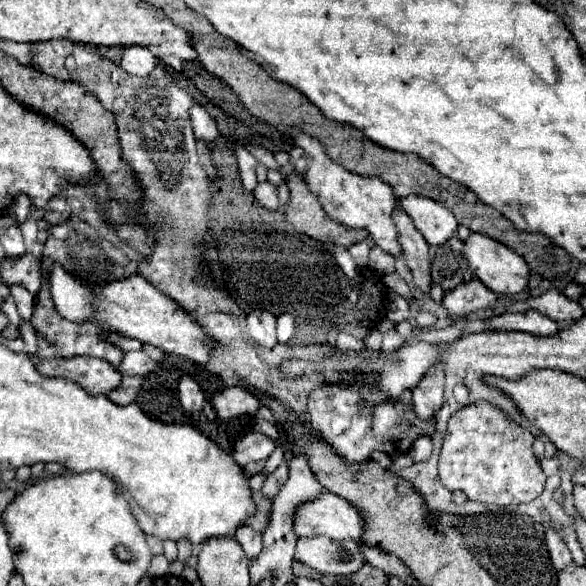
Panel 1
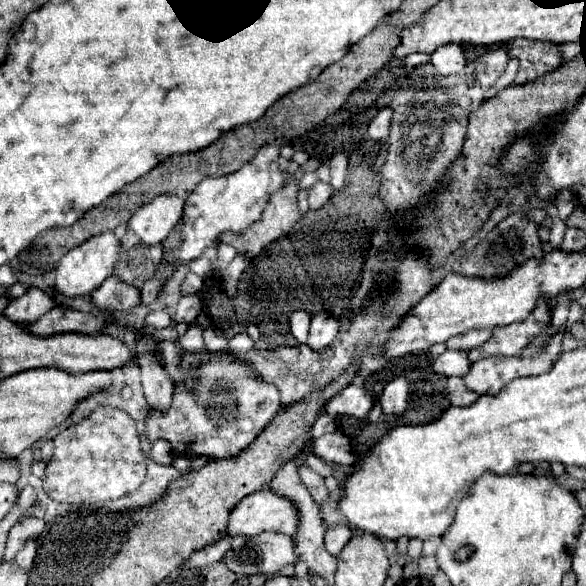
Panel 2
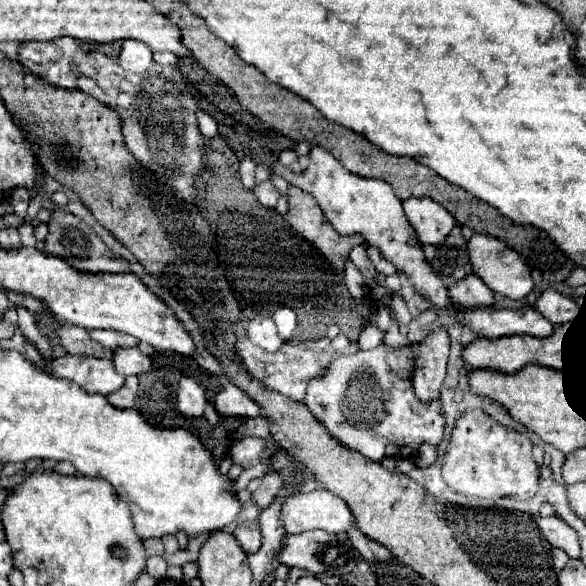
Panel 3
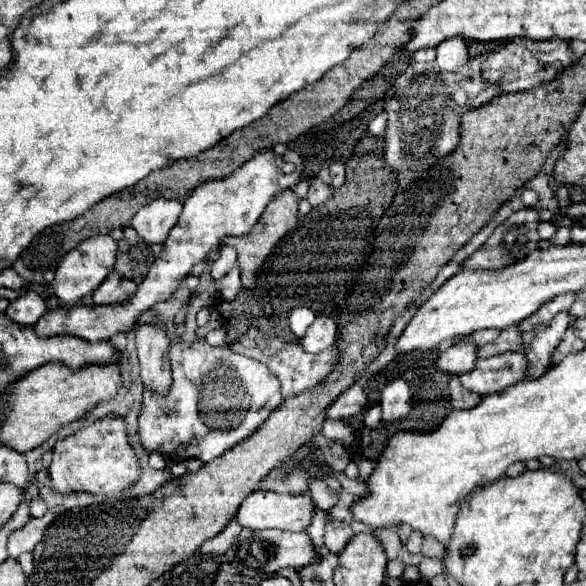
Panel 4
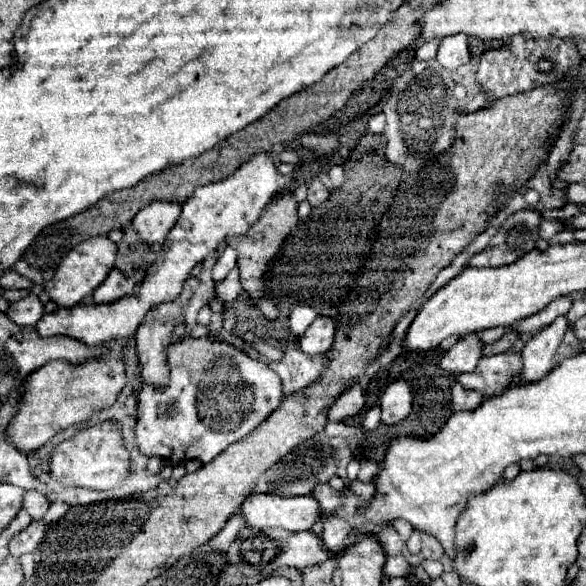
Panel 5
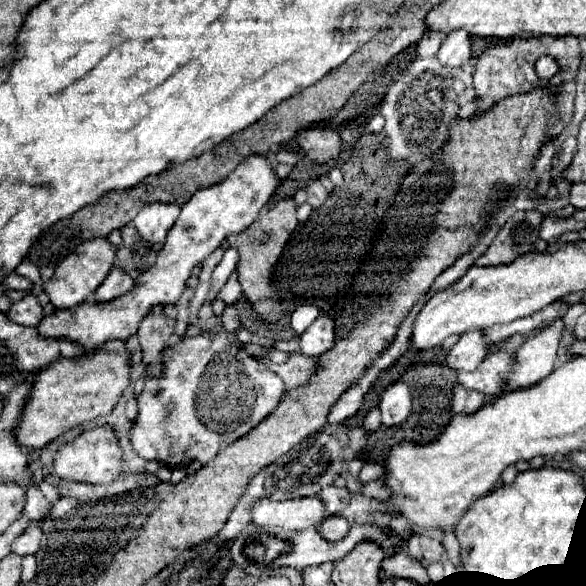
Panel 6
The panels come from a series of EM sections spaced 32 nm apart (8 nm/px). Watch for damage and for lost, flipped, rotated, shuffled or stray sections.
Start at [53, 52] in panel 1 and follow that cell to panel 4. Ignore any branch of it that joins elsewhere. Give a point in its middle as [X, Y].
[523, 64]

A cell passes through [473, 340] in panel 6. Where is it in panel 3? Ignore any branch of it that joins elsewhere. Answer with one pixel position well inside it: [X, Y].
[129, 362]

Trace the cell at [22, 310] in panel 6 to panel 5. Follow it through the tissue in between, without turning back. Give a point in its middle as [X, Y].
[27, 312]

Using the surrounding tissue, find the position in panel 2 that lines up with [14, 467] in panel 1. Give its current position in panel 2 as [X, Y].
[571, 467]

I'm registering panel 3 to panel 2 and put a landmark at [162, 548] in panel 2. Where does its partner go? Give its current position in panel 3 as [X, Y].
[423, 548]

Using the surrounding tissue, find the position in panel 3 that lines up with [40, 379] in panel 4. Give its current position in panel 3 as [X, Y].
[545, 379]

